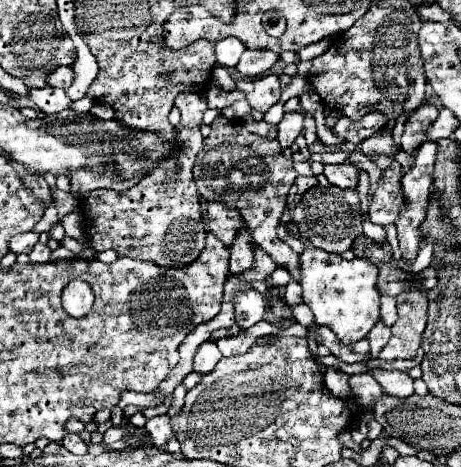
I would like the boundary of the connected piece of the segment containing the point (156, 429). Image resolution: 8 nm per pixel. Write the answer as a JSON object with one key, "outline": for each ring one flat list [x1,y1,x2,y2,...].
{"outline":[[157,415,157,417,151,417,145,425,145,429,149,431,149,435,153,437,155,445,157,447,163,447,167,443,169,437,173,437,173,431,171,431,171,425,169,425,169,415]]}

